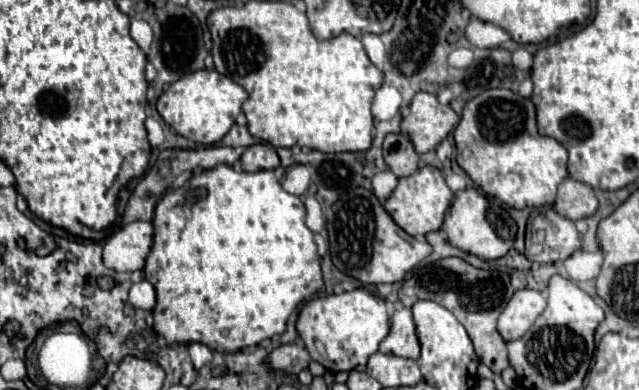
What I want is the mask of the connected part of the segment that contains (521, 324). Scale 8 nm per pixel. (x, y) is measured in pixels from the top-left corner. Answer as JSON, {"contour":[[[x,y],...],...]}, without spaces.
{"contour":[[[530,288],[516,290],[498,318],[500,336],[506,342],[524,336],[524,332],[534,324],[534,320],[540,316],[544,308],[546,308],[546,296],[542,292]]]}

